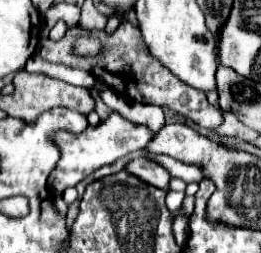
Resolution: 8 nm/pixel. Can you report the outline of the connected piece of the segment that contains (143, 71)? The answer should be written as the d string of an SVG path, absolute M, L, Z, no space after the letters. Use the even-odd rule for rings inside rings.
M125 21L123 25L119 25L119 29L113 35L107 35L105 31L89 31L91 33L89 37L99 37L99 41L103 41L103 49L107 49L103 57L75 57L75 53L71 53L71 45L75 45L75 37L79 37L77 33L85 33L85 31L81 27L73 27L73 29L67 29L67 35L61 41L39 41L37 53L51 63L85 69L133 101L167 105L175 113L191 119L199 127L215 129L217 125L221 125L223 121L221 111L215 105L207 103L203 91L191 89L191 85L183 85L183 81L179 81L177 77L171 77L167 69L163 69L161 65L155 65L155 61L147 57L147 49L143 49L143 41L139 41L139 29L131 21Z

